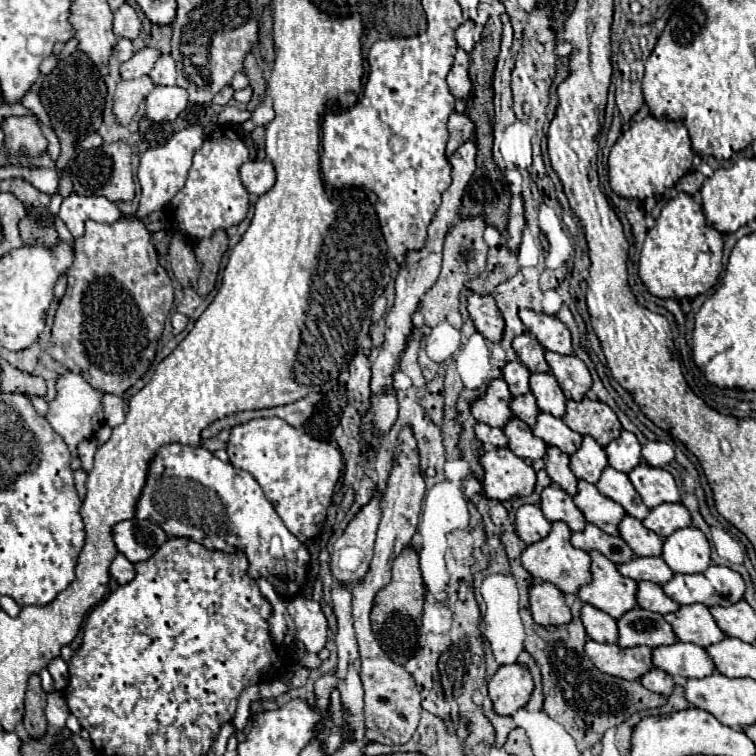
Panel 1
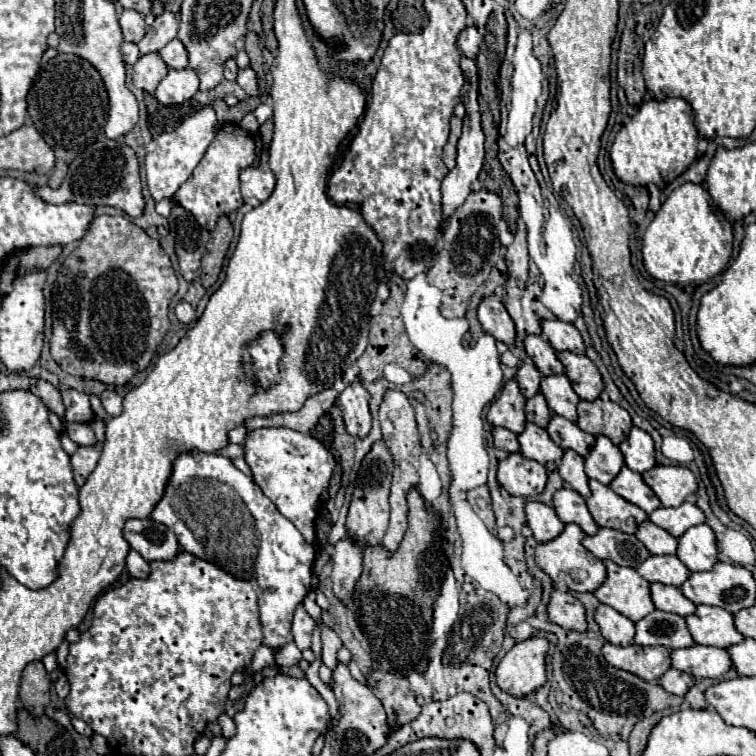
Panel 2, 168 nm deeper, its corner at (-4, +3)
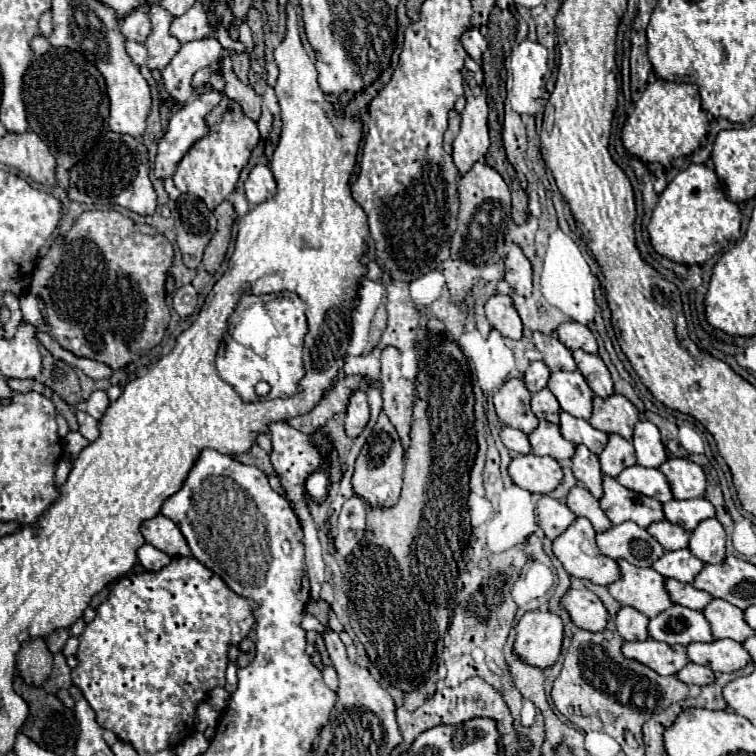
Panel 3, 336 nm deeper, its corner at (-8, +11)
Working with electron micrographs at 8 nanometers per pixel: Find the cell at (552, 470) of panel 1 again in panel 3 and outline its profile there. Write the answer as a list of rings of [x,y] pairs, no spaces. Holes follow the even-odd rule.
[[[576,446],[574,458],[572,458],[572,472],[576,480],[592,492],[594,498],[602,496],[602,470],[598,456],[592,454],[586,446]]]

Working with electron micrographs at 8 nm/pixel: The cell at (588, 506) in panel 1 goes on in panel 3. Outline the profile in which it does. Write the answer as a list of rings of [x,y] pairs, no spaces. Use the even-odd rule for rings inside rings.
[[[604,476],[602,486],[604,494],[600,498],[600,506],[612,524],[632,520],[640,528],[648,528],[652,522],[664,520],[662,504],[658,500],[638,492],[630,492],[610,476]]]

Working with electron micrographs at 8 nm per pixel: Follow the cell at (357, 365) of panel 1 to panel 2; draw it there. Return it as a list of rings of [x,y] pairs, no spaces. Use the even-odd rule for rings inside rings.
[[[352,384],[338,398],[338,406],[342,408],[346,432],[358,438],[364,438],[370,432],[370,410],[368,410],[368,392],[360,384]]]

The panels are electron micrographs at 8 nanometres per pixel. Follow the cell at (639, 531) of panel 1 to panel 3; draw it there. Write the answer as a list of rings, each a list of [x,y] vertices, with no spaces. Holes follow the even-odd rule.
[[[660,520],[648,526],[648,532],[666,548],[666,550],[680,550],[688,548],[690,532],[686,532],[682,526],[672,524],[668,520]]]

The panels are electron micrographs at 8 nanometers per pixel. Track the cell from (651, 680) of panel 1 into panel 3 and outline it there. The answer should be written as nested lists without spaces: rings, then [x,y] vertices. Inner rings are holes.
[[[688,662],[678,674],[676,674],[676,678],[680,680],[680,682],[684,682],[684,684],[696,684],[696,686],[704,686],[704,684],[710,684],[710,682],[714,682],[714,672],[710,670],[710,668],[706,668],[706,666],[698,666],[698,664],[694,664],[694,662]]]

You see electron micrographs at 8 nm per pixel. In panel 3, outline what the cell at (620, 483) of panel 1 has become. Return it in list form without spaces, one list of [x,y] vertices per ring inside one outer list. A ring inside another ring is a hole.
[[[630,466],[616,478],[622,486],[626,486],[632,492],[656,498],[658,502],[672,500],[672,492],[668,486],[666,476],[656,468],[644,468],[644,466]]]

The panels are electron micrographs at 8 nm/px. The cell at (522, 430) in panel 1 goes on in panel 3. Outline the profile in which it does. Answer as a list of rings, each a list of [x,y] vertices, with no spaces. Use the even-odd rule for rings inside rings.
[[[540,420],[538,428],[528,434],[528,440],[536,456],[550,456],[558,462],[574,456],[574,444],[564,440],[560,428],[546,420]]]

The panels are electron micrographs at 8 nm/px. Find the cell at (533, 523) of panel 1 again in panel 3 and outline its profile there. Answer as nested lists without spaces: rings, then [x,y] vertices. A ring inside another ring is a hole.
[[[542,496],[538,500],[536,512],[538,512],[538,526],[550,540],[558,538],[576,520],[576,514],[564,502],[554,500],[550,496]]]

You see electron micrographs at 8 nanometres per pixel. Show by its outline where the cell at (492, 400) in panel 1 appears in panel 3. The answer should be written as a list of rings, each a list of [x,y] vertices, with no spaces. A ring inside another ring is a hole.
[[[520,378],[508,380],[494,394],[494,408],[500,422],[530,434],[538,426],[538,418],[530,410],[530,392]]]

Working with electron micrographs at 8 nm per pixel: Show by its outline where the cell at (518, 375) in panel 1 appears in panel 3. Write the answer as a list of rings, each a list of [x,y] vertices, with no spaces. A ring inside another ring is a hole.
[[[532,362],[524,372],[524,382],[532,394],[542,390],[548,384],[548,378],[550,378],[550,370],[544,362]]]

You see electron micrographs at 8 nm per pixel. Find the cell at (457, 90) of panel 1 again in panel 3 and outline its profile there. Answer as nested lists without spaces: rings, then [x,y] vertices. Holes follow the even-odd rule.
[[[466,82],[466,108],[462,112],[462,126],[454,140],[454,164],[464,176],[472,164],[476,164],[488,152],[488,104],[486,90],[482,86],[472,86]]]

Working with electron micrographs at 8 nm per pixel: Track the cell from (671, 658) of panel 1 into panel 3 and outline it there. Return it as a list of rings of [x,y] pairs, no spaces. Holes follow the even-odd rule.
[[[714,640],[714,642],[696,642],[686,646],[688,660],[712,668],[714,672],[736,672],[750,662],[748,652],[740,642],[734,640]]]

